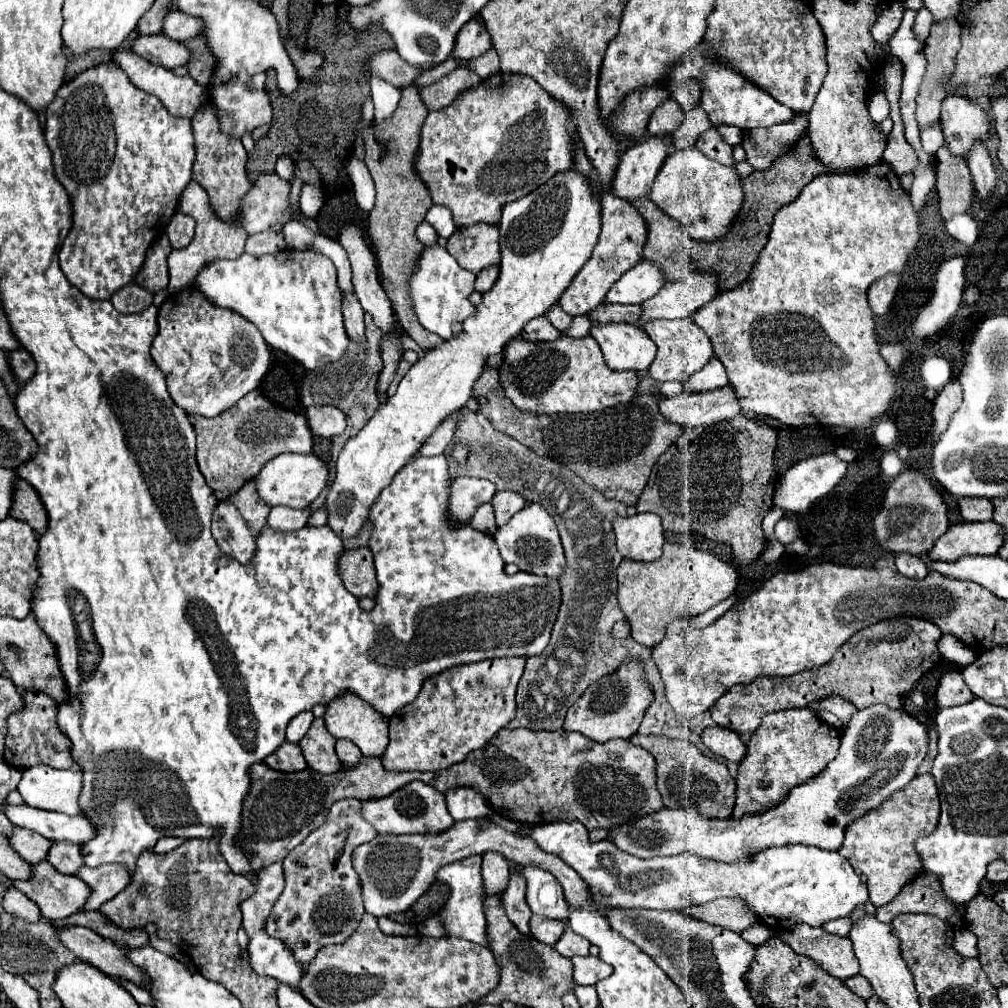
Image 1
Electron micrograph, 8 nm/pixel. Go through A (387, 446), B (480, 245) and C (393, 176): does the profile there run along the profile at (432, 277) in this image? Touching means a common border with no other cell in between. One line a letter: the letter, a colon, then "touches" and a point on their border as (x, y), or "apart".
A: touches (471, 316)
B: touches (457, 260)
C: touches (414, 307)

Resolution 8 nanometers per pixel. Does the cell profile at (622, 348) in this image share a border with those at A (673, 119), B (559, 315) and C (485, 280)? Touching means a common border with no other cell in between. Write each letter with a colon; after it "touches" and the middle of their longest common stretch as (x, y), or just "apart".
A: apart
B: apart
C: apart

